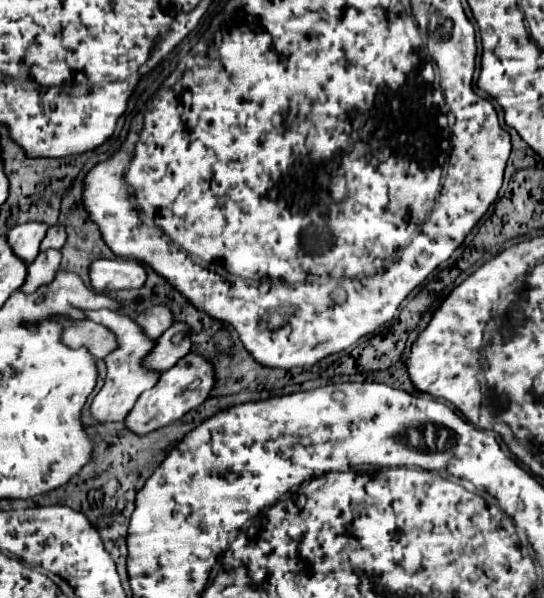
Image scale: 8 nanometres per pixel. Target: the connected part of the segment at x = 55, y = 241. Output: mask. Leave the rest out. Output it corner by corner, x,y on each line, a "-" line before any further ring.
61,223
49,227
43,243
41,243
41,249
61,249
67,241
67,233
65,233
65,227

